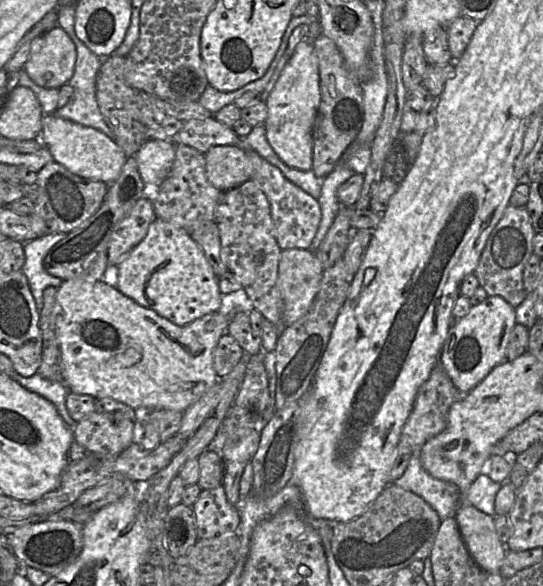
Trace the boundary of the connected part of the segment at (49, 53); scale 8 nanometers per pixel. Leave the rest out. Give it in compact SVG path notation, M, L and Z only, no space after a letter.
M55 26L33 40L23 69L36 85L60 88L73 76L75 63L74 42L60 26Z

